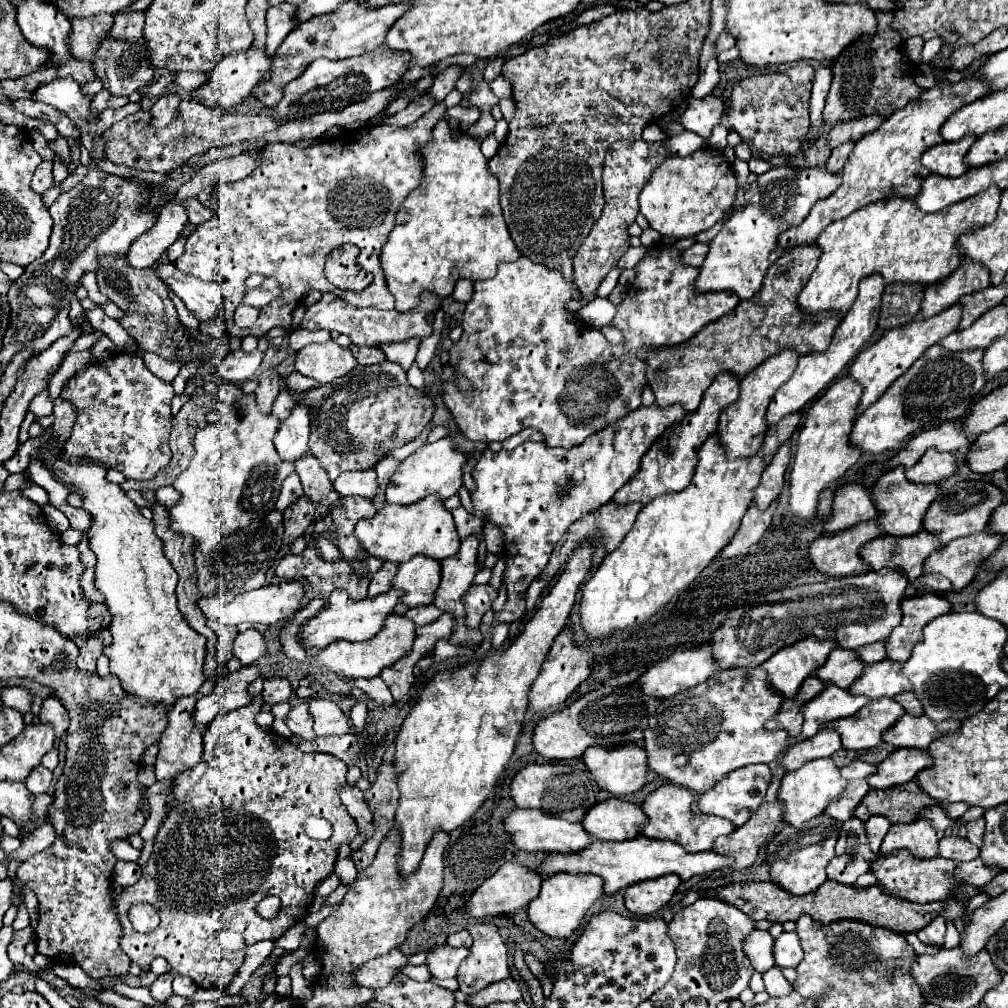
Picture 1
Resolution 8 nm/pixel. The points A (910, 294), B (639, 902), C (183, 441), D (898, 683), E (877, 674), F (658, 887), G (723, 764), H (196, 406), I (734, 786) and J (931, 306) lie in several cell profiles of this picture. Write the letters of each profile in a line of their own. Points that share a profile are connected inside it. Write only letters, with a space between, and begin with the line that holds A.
A
B F
C H
D E
G
I
J

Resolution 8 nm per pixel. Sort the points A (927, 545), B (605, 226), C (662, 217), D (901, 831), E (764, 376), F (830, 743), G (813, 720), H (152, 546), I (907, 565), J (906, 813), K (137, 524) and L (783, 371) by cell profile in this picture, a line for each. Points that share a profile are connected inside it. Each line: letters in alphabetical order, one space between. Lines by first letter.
A I
B
C
D
E L
F
G
H K
J

